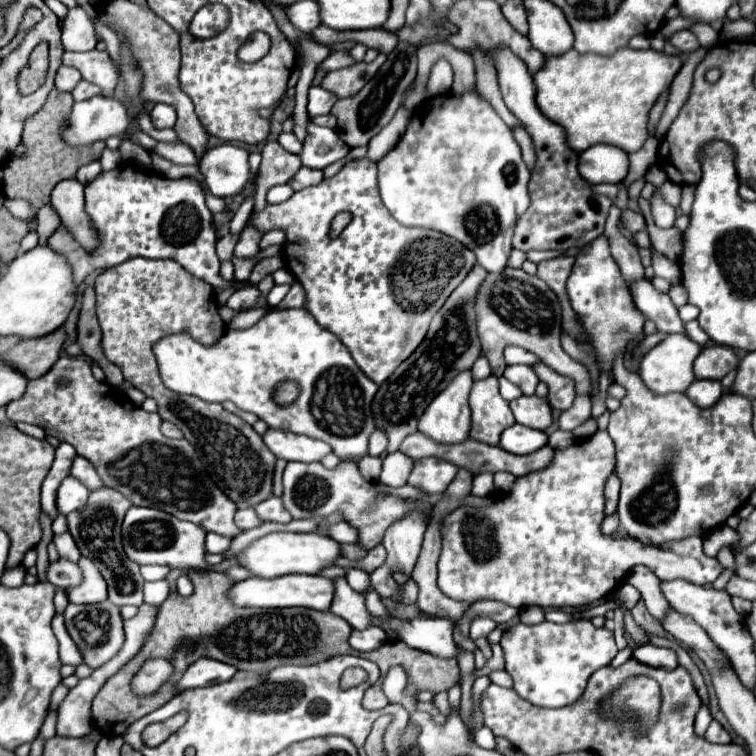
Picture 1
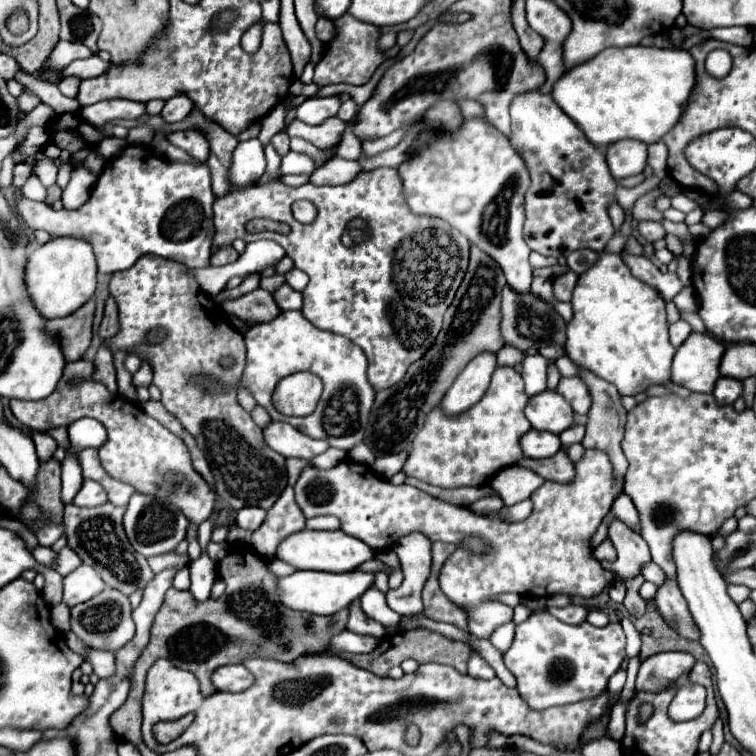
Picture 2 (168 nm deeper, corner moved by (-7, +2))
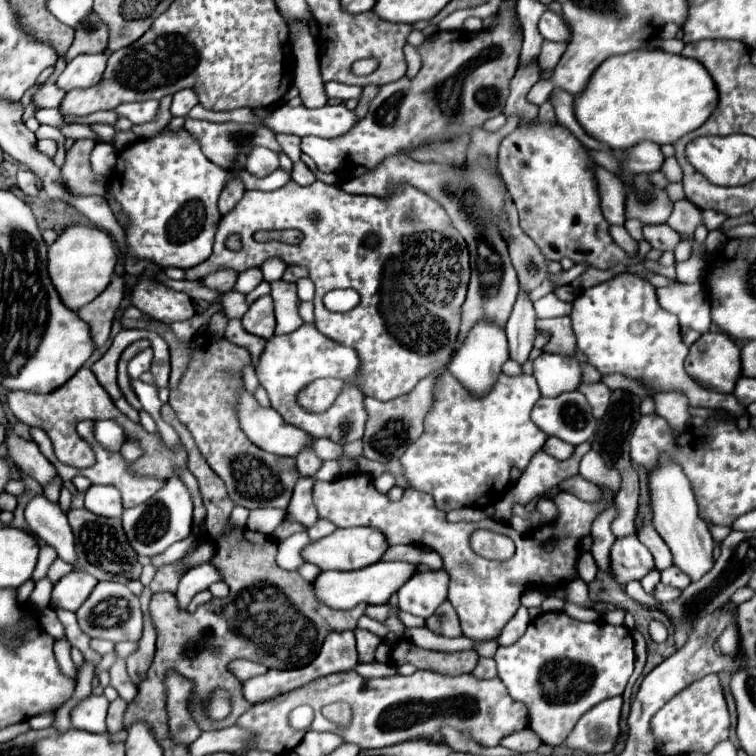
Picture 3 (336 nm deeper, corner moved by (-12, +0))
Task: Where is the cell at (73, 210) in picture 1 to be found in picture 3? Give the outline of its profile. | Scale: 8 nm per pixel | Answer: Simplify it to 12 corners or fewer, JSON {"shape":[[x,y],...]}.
{"shape":[[98,143],[90,161],[94,173],[106,175],[116,165],[112,143]]}

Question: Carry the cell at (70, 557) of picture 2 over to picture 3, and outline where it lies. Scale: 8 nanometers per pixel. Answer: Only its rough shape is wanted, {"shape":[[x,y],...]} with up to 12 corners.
{"shape":[[58,557],[48,569],[48,577],[56,583],[62,575],[72,571],[72,565]]}

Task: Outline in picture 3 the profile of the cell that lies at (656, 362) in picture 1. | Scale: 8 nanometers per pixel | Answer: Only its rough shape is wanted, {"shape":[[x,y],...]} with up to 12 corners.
{"shape":[[726,333],[692,343],[686,373],[706,389],[732,393],[740,349]]}

